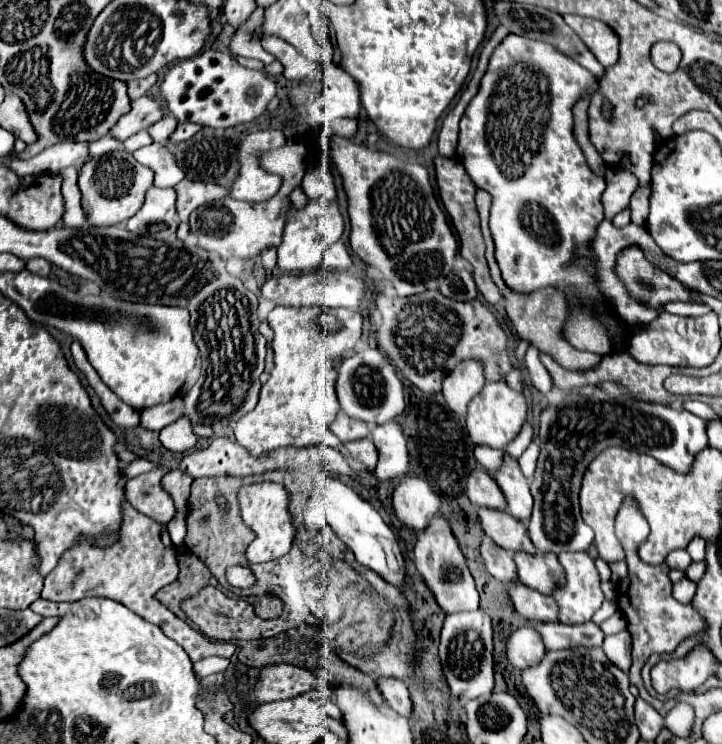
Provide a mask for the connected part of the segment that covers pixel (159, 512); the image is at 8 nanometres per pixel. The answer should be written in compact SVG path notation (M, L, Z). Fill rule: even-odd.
M156 469L126 481L128 503L138 513L156 519L158 523L166 523L174 517L174 499L162 487L162 477L166 473L168 469Z

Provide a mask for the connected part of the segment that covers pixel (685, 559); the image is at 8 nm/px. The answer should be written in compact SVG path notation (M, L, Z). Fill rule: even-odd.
M676 549L666 557L666 563L670 569L686 569L692 563L692 559L686 549Z

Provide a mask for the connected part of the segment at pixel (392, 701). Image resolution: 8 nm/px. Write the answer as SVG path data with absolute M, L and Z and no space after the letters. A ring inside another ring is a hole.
M378 679L378 689L382 691L382 697L394 709L398 715L412 715L412 699L408 685L400 679Z

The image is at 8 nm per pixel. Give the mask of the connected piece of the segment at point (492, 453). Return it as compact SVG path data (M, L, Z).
M484 445L476 447L474 449L474 457L488 471L496 471L502 465L502 453L496 451L496 449L492 449L492 447L484 447Z

